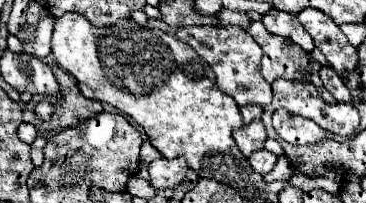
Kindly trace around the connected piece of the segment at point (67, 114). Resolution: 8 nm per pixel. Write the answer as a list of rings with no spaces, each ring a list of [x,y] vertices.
[[[52,65],[52,71],[56,75],[56,79],[60,81],[60,87],[64,89],[64,105],[56,105],[52,103],[52,121],[41,121],[35,115],[35,107],[42,99],[41,95],[33,95],[32,100],[27,104],[23,111],[23,122],[30,123],[35,127],[38,127],[39,134],[45,130],[48,133],[54,129],[66,129],[66,127],[76,127],[84,121],[88,121],[90,117],[98,115],[102,111],[102,103],[100,101],[94,101],[94,99],[86,99],[80,89],[78,89],[78,83],[76,79],[66,73],[64,69]]]

